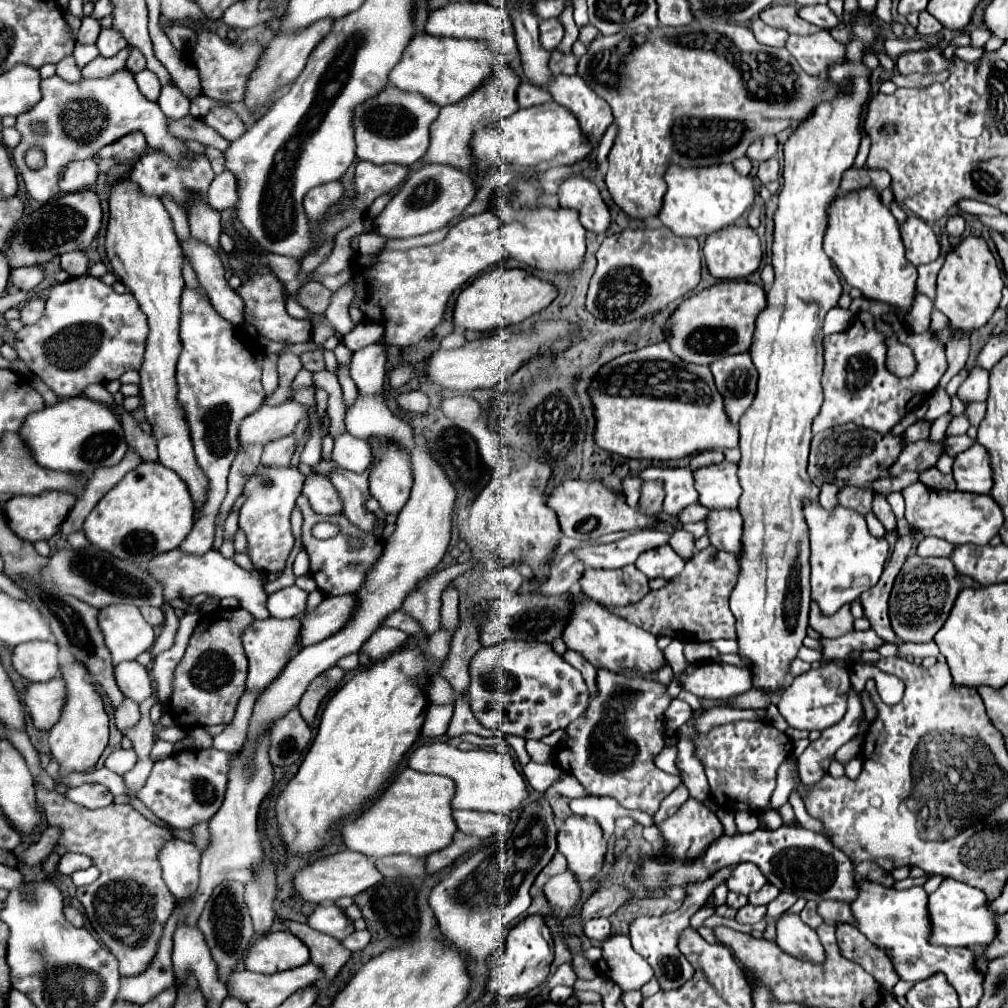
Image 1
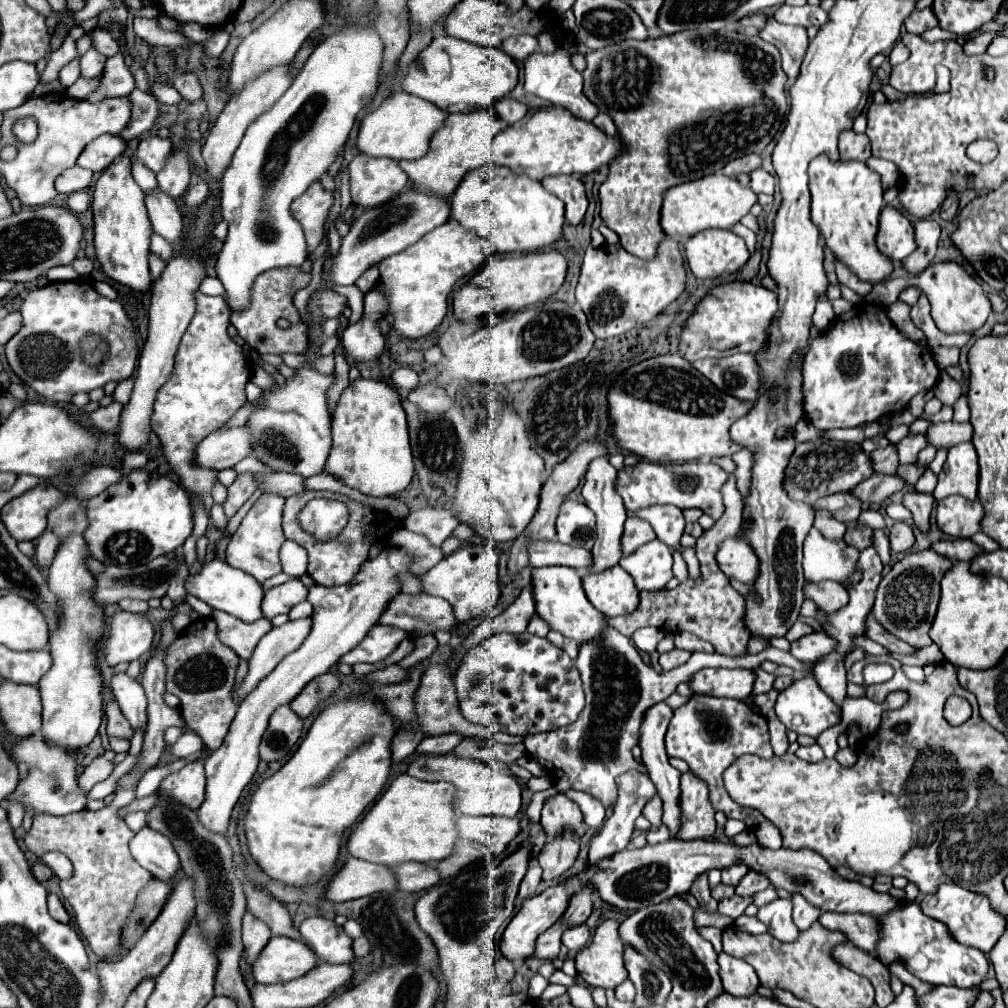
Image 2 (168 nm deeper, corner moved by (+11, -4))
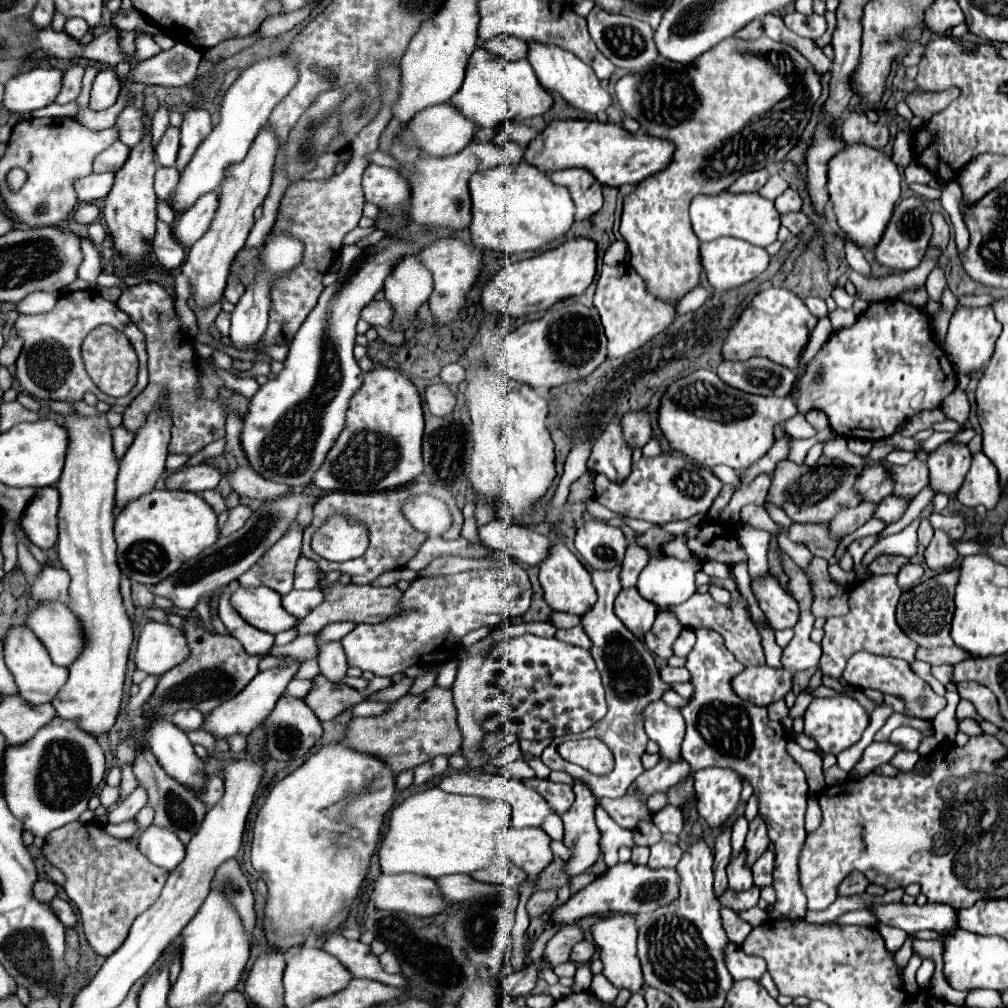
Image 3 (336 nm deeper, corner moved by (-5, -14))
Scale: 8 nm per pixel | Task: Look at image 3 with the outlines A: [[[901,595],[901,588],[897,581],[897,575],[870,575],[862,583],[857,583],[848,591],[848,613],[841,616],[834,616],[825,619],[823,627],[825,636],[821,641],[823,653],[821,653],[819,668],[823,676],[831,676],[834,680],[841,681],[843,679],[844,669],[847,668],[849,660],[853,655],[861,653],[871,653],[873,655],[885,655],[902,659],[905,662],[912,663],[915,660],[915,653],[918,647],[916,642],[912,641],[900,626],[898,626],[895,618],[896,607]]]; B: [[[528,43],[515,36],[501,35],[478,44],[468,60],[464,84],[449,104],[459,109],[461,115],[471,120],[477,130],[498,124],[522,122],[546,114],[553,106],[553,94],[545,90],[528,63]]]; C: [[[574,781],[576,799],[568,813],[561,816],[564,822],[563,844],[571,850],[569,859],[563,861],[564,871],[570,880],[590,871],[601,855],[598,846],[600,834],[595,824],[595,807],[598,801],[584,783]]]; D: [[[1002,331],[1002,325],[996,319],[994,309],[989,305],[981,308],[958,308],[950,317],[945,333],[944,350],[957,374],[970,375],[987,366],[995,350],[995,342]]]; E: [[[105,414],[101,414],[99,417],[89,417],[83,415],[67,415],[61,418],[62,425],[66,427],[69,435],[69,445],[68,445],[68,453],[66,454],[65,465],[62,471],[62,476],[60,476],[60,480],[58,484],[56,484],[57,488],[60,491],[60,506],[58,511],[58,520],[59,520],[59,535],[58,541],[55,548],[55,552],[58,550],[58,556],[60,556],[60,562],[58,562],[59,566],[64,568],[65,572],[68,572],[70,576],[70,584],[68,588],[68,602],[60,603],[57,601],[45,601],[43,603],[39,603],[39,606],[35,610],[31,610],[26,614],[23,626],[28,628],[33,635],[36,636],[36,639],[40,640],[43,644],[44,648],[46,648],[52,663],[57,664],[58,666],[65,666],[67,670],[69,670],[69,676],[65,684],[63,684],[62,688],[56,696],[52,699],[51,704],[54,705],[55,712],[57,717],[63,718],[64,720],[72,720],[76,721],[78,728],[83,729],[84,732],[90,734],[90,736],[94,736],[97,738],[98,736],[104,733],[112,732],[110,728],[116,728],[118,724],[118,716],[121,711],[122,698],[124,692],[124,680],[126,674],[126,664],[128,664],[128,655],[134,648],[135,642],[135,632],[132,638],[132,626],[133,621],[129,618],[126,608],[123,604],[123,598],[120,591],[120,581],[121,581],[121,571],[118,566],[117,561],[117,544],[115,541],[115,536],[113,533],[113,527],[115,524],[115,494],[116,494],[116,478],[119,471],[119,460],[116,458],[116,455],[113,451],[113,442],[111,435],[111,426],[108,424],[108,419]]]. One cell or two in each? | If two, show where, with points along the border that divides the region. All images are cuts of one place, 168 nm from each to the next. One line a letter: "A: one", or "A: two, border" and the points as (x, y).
A: one
B: two, border (479, 44), (487, 51), (491, 51), (505, 59), (526, 59)
C: one
D: one
E: two, border (65, 603), (64, 605), (77, 619), (83, 637), (83, 646), (67, 667)

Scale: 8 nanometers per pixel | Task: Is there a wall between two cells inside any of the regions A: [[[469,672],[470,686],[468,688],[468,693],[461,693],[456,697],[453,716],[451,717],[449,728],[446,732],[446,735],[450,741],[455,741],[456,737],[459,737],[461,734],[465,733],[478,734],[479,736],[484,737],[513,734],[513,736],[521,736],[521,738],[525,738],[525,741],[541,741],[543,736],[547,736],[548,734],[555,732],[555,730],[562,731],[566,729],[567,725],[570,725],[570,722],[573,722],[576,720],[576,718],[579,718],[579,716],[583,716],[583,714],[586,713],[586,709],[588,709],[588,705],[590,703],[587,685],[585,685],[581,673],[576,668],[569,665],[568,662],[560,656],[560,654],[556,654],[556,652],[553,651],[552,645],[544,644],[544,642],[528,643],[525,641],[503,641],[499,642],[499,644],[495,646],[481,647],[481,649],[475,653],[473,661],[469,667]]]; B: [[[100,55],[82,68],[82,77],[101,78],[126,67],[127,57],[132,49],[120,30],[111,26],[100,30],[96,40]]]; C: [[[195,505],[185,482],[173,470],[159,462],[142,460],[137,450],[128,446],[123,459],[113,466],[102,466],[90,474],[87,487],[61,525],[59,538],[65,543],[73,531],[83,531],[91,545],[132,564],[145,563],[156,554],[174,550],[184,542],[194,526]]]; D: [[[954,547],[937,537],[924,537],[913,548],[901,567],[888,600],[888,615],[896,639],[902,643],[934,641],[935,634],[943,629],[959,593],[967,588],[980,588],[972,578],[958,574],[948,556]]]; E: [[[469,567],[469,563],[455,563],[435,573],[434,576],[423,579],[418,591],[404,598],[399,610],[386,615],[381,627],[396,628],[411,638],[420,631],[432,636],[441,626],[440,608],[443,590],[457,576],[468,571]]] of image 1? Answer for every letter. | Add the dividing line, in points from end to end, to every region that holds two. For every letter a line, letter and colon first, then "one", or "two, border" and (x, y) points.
A: two, border (468, 693), (469, 706), (474, 717), (482, 725), (493, 729), (498, 734)
B: two, border (128, 45), (119, 49), (113, 55), (100, 55)
C: two, border (144, 461), (141, 461), (128, 472), (94, 506), (84, 519), (81, 526), (82, 530)
D: two, border (912, 552), (920, 556), (947, 557)
E: two, border (399, 611), (412, 617), (422, 630)

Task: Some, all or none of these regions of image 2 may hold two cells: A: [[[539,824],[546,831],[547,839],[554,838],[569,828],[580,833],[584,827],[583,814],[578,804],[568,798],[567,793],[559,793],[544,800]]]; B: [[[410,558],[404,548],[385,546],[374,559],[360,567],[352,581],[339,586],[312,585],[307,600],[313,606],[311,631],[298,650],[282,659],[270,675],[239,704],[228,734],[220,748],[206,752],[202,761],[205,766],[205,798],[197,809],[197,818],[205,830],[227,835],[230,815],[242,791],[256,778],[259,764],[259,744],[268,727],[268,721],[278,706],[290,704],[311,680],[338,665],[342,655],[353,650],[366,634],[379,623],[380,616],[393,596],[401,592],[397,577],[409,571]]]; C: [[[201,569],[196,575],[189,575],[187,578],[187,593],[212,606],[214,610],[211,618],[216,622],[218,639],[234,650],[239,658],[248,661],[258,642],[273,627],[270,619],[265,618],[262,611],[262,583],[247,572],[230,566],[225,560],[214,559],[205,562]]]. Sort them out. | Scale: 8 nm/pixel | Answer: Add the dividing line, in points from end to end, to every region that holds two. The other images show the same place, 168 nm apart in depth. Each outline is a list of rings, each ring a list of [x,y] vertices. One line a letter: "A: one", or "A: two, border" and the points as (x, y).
A: one
B: one
C: two, border (214, 609), (220, 609), (249, 622), (263, 617)

